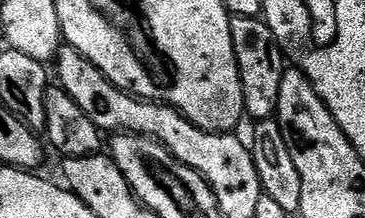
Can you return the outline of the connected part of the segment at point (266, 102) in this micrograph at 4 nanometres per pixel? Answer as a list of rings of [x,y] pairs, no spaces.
[[[232,16],[230,37],[234,41],[247,118],[253,121],[273,118],[280,110],[280,90],[286,70],[284,50],[280,48],[280,43],[267,23],[260,17]]]

